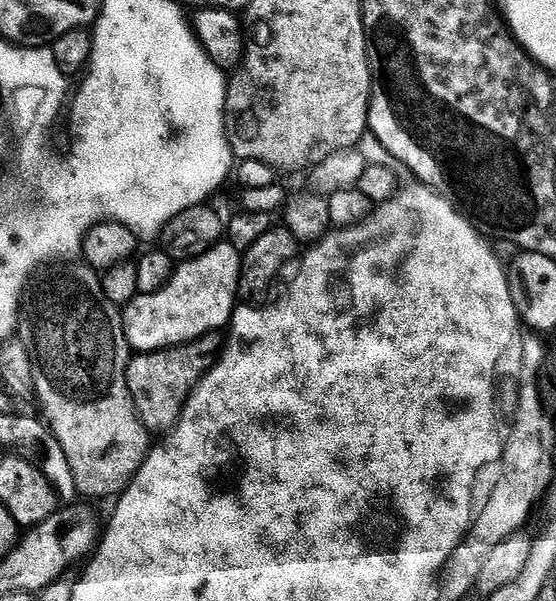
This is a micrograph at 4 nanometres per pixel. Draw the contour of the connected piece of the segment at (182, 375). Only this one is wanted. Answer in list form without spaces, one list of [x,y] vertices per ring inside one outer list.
[[[220,332],[204,333],[196,341],[187,341],[183,345],[172,345],[170,349],[156,349],[153,353],[137,353],[130,356],[125,367],[125,378],[129,394],[133,397],[133,406],[137,408],[145,428],[150,431],[168,431],[181,417],[189,394],[194,385],[208,373],[223,348]]]

